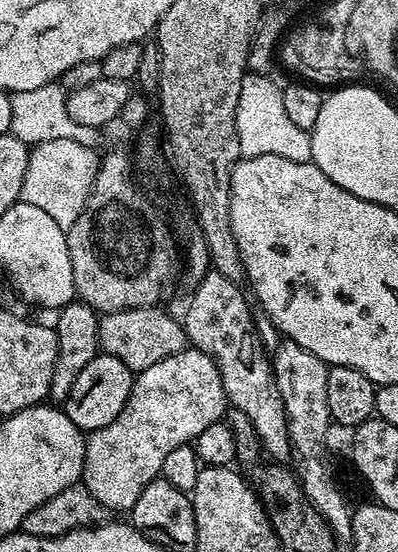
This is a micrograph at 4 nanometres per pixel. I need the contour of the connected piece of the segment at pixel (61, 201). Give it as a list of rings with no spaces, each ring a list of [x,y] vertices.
[[[47,140],[34,145],[29,152],[27,172],[21,178],[20,201],[35,204],[35,208],[47,212],[47,216],[62,228],[75,224],[93,187],[98,161],[98,155],[92,149],[75,140]]]

